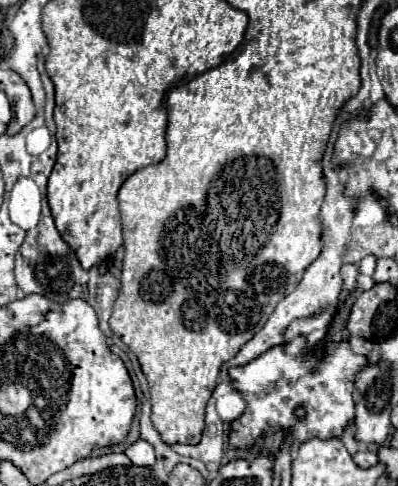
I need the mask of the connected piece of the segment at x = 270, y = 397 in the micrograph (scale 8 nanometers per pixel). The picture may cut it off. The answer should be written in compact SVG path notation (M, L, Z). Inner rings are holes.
M297 335L289 343L267 349L267 353L261 353L247 365L233 365L229 369L231 385L245 399L247 407L241 417L231 421L229 449L249 449L263 435L273 435L277 431L291 433L299 443L313 437L343 437L345 427L355 417L351 399L355 377L365 365L367 357L353 353L349 339L325 339L317 347L309 347L305 335ZM297 407L305 409L301 419L295 417Z

